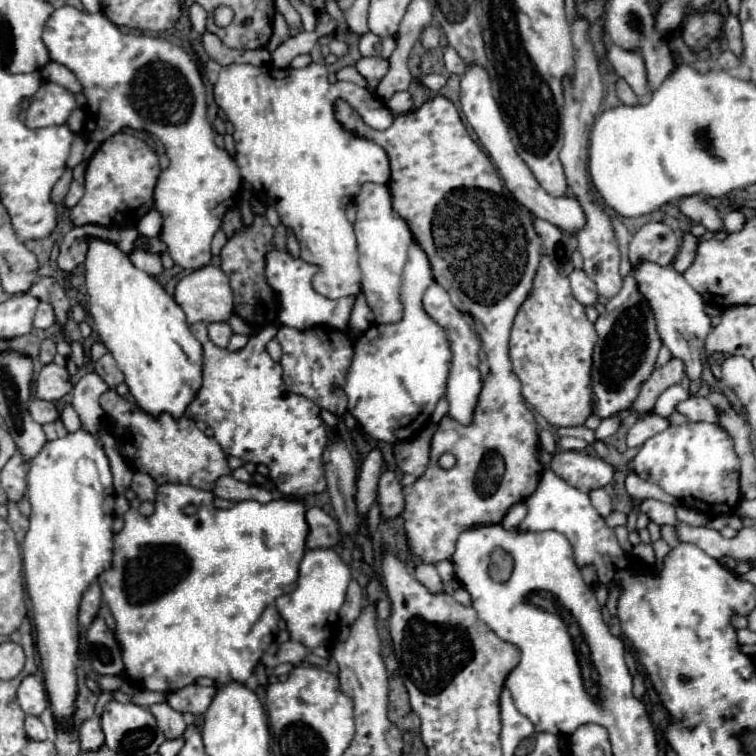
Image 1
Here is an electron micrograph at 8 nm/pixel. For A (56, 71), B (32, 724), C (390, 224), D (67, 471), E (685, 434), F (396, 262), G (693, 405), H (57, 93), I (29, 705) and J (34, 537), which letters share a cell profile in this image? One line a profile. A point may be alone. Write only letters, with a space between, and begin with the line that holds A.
A
B
C F
D J
E
G
H
I

